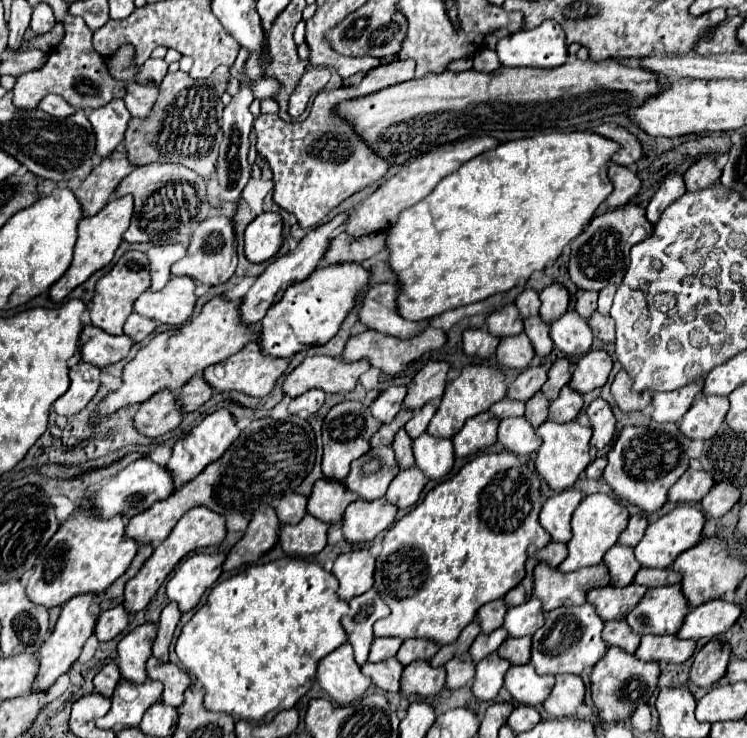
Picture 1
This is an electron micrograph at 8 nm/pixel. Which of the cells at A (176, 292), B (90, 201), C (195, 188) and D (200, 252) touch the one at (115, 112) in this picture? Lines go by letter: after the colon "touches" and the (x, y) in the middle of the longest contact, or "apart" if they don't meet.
A: apart
B: touches (108, 155)
C: apart
D: apart

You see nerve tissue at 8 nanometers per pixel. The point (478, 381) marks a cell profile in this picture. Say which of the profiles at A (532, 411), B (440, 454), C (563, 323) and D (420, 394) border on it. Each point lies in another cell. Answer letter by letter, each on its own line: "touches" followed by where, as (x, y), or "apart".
A: apart
B: touches (438, 436)
C: apart
D: touches (444, 390)

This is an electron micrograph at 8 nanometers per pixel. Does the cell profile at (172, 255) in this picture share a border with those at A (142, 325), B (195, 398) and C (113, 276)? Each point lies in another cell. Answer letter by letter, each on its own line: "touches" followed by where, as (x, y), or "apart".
A: apart
B: apart
C: touches (148, 270)

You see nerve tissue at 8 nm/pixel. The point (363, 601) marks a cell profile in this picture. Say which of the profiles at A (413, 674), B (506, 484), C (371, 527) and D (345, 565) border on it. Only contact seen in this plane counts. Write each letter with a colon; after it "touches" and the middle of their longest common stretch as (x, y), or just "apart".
A: apart
B: touches (382, 617)
C: apart
D: touches (360, 594)

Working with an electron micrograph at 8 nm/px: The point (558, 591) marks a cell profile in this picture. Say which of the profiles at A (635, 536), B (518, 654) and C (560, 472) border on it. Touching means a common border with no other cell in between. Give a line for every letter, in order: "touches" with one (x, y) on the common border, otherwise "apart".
A: apart
B: apart
C: apart

